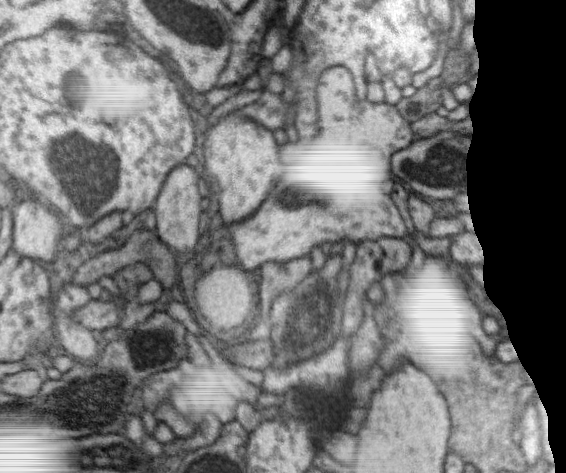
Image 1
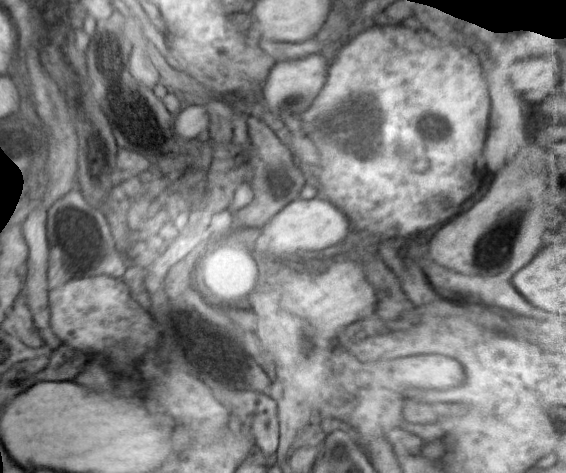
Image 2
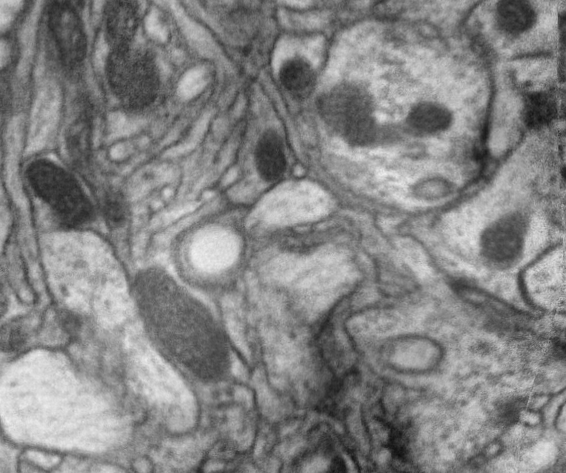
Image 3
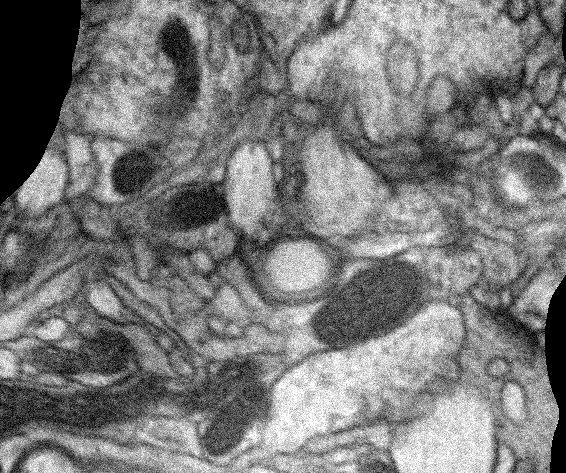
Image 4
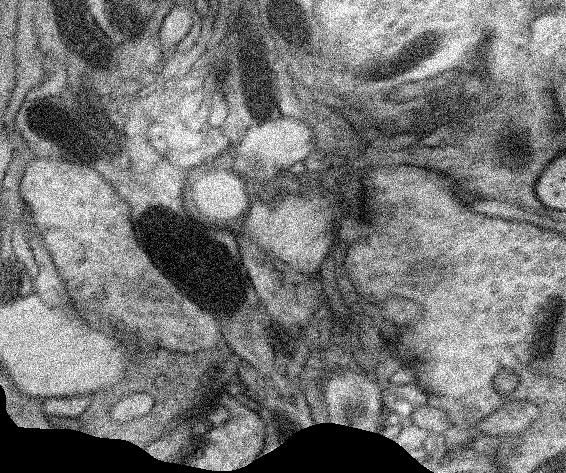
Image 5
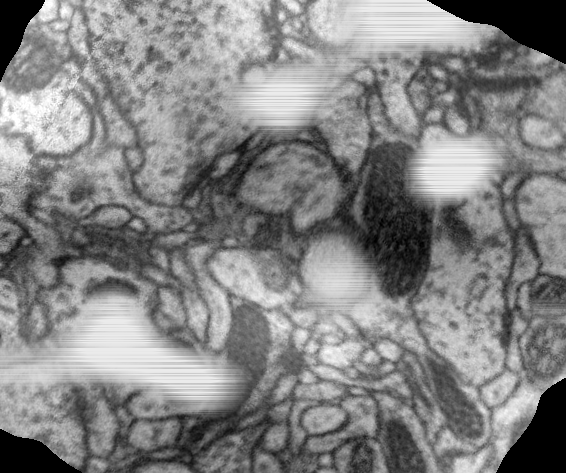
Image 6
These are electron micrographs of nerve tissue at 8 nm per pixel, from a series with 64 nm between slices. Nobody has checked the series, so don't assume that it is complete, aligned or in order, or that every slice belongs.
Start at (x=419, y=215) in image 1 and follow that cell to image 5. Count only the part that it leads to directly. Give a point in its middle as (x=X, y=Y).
(x=336, y=356)

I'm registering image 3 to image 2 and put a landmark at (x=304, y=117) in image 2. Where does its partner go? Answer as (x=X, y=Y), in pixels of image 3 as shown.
(x=300, y=93)

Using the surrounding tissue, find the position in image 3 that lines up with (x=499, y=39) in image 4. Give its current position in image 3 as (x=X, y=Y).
(x=435, y=451)

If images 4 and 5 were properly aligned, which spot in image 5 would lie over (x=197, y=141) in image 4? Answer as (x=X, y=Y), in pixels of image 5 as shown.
(x=312, y=83)

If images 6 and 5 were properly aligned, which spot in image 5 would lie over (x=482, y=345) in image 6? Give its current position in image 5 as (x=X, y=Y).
(x=47, y=194)

